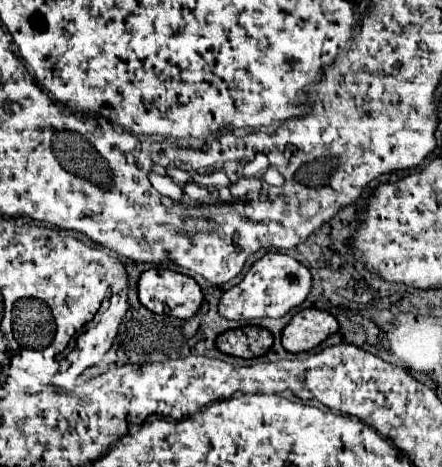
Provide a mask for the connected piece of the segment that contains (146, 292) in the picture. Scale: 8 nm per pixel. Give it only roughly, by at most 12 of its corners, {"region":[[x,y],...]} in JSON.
{"region":[[141,272],[137,296],[151,312],[191,318],[203,302],[191,276]]}

